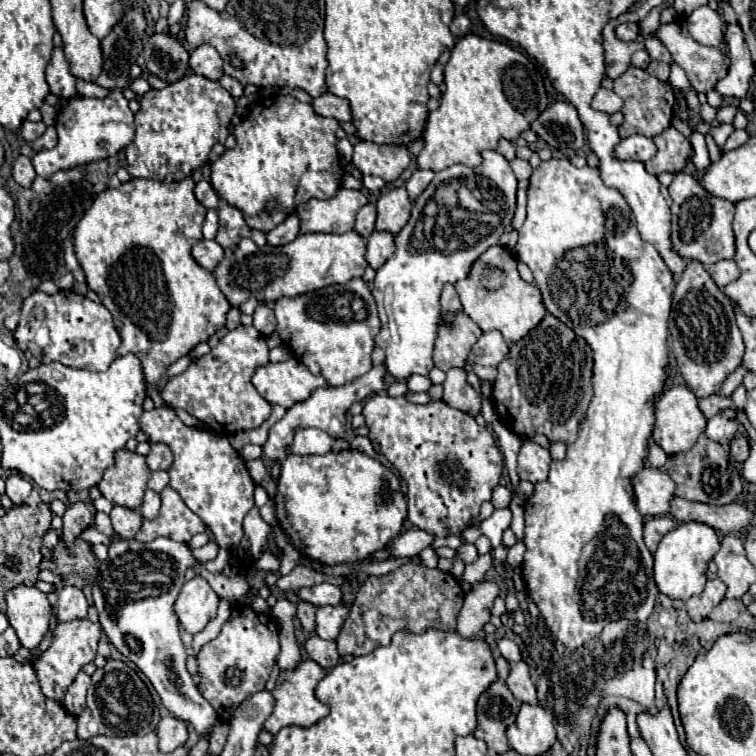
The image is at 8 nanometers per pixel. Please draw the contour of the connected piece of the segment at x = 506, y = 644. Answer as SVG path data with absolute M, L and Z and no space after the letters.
M502 637L502 639L498 641L498 649L500 649L502 657L504 657L508 663L518 663L518 661L520 661L520 649L518 649L518 645L516 645L512 639Z

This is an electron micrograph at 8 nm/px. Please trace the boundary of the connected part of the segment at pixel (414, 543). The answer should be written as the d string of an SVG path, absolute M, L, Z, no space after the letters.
M408 529L406 533L402 533L400 537L396 537L392 541L392 557L412 557L418 555L420 551L424 551L426 547L430 547L434 541L434 535L422 529Z

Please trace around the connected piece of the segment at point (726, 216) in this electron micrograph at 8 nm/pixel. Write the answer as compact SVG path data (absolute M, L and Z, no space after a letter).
M688 171L674 175L672 185L668 187L672 197L672 249L684 259L696 259L704 265L712 265L720 259L734 257L734 203L720 197L712 197L702 185L700 179Z

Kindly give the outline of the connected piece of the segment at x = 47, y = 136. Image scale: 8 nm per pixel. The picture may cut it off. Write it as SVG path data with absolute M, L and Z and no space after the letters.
M48 127L46 133L42 137L38 137L34 143L32 143L32 149L34 151L40 151L40 149L52 149L58 141L58 135L56 135L56 129L54 127Z

